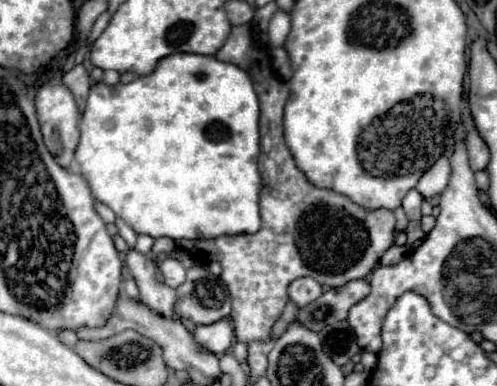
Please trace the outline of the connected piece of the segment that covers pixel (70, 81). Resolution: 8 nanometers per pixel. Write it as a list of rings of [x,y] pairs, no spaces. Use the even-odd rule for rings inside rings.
[[[75,66],[71,72],[67,72],[63,76],[63,84],[71,90],[71,94],[75,96],[75,102],[79,106],[79,110],[83,112],[85,104],[87,104],[87,92],[91,90],[91,78],[85,72],[83,66]]]

